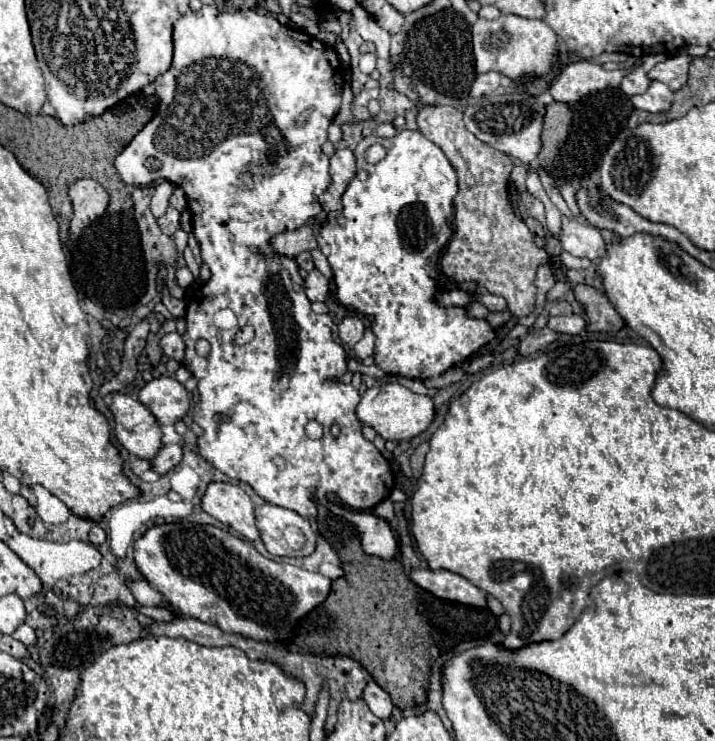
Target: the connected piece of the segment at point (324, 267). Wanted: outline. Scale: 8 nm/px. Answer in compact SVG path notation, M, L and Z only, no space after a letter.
M315 249L311 255L313 255L313 261L315 261L315 267L317 267L317 269L327 277L327 279L331 279L331 277L333 277L333 273L331 273L331 267L329 267L327 257L325 257L319 249Z

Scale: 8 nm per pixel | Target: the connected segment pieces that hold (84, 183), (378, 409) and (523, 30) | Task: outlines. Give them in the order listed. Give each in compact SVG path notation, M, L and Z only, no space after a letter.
M79 179L69 187L69 197L75 211L71 219L71 235L77 237L89 223L105 213L109 205L109 193L93 179Z
M383 383L365 391L357 407L363 425L371 425L385 441L409 441L421 435L435 419L435 405L429 395L417 395L399 383Z
M501 15L493 21L477 19L473 25L473 53L477 75L497 71L515 83L529 81L549 73L557 59L557 35L541 19L525 19L519 15Z

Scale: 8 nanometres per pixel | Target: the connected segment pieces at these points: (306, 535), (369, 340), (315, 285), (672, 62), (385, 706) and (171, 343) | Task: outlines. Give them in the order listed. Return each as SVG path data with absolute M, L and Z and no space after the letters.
M263 503L261 507L255 507L255 519L271 555L307 557L315 551L317 535L311 529L309 519L299 513L273 503Z
M367 329L363 339L355 345L355 353L357 353L359 359L365 359L365 357L373 355L373 347L375 347L375 335L373 335L371 329Z
M313 269L305 279L305 291L309 301L325 301L329 293L329 281L317 269Z
M689 55L667 57L663 63L657 63L647 75L651 81L661 81L661 83L669 85L671 91L679 91L687 83L689 63L691 63Z
M375 681L367 683L363 701L369 705L369 709L371 709L379 719L389 719L389 717L391 717L391 711L393 711L391 697L389 697L389 693L383 691Z
M169 333L161 339L161 349L165 353L165 357L169 359L177 359L177 361L183 361L183 355L185 355L185 343L181 339L179 333Z

